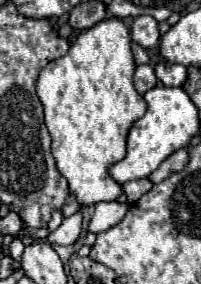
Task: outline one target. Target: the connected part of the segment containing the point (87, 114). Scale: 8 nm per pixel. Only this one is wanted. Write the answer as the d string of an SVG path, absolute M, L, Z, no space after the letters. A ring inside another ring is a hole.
M104 18L92 28L80 32L76 40L70 44L70 50L66 56L52 60L38 76L36 92L44 106L44 120L46 128L52 136L52 154L56 160L56 166L60 174L68 180L70 192L76 194L76 198L88 206L98 202L112 202L122 194L122 188L118 182L114 182L108 174L108 166L124 158L126 154L126 134L130 126L144 116L146 102L140 96L132 84L134 74L134 58L130 50L132 38L126 24L118 18Z

